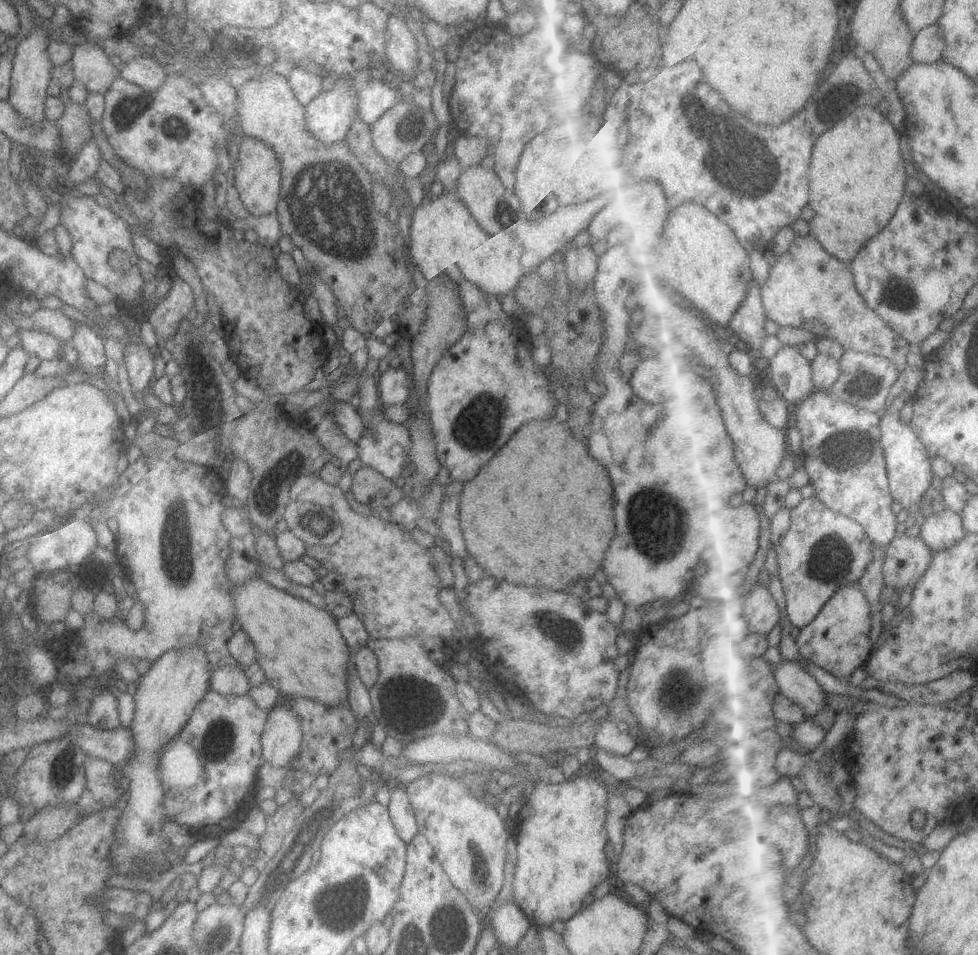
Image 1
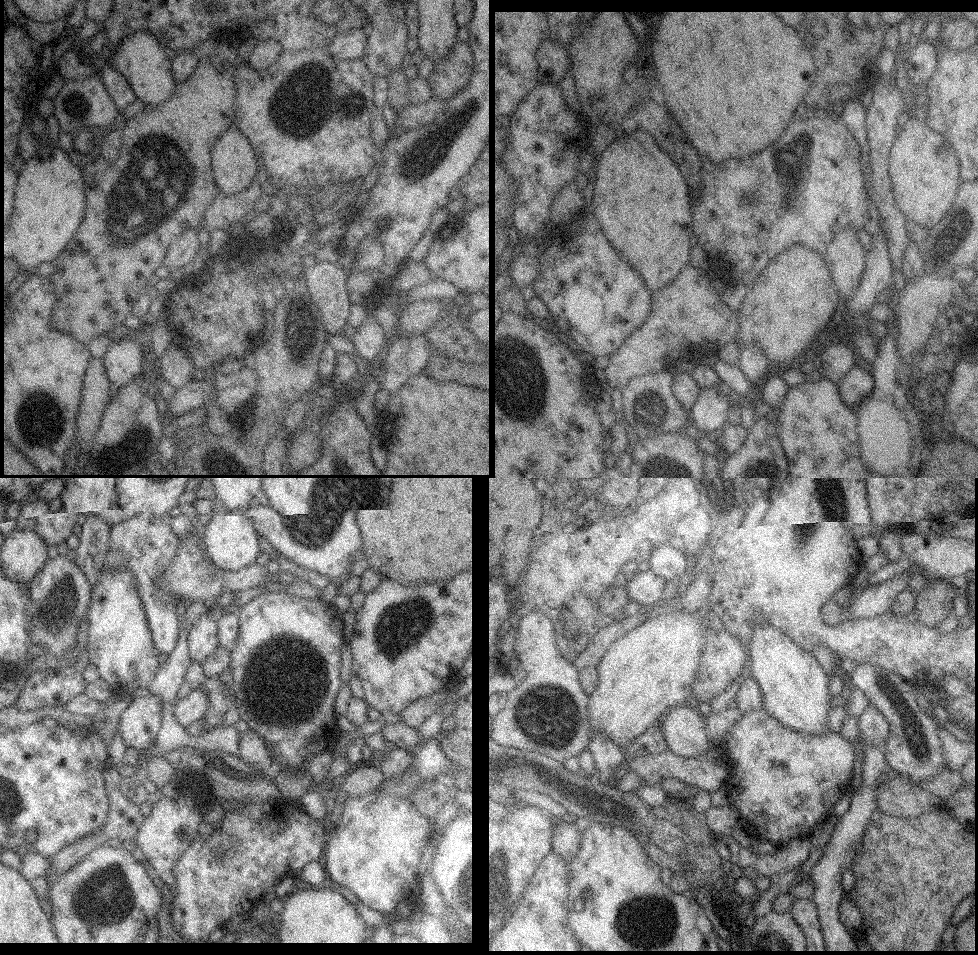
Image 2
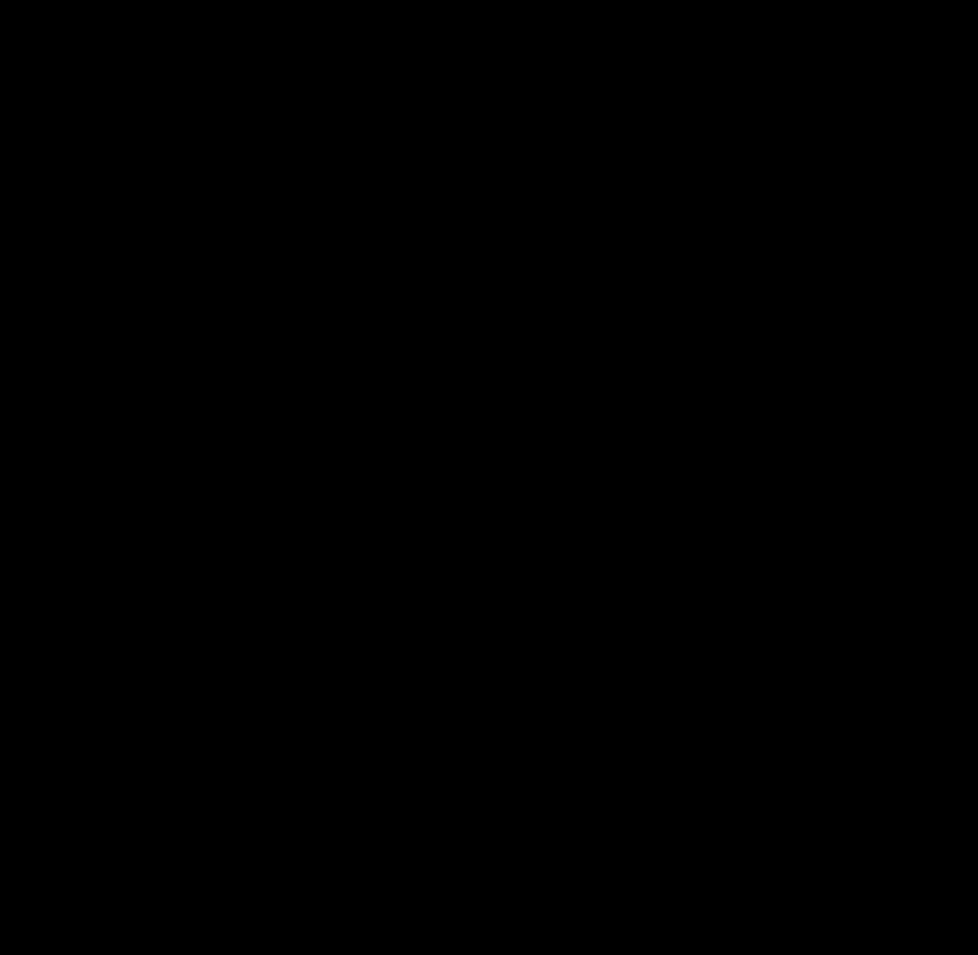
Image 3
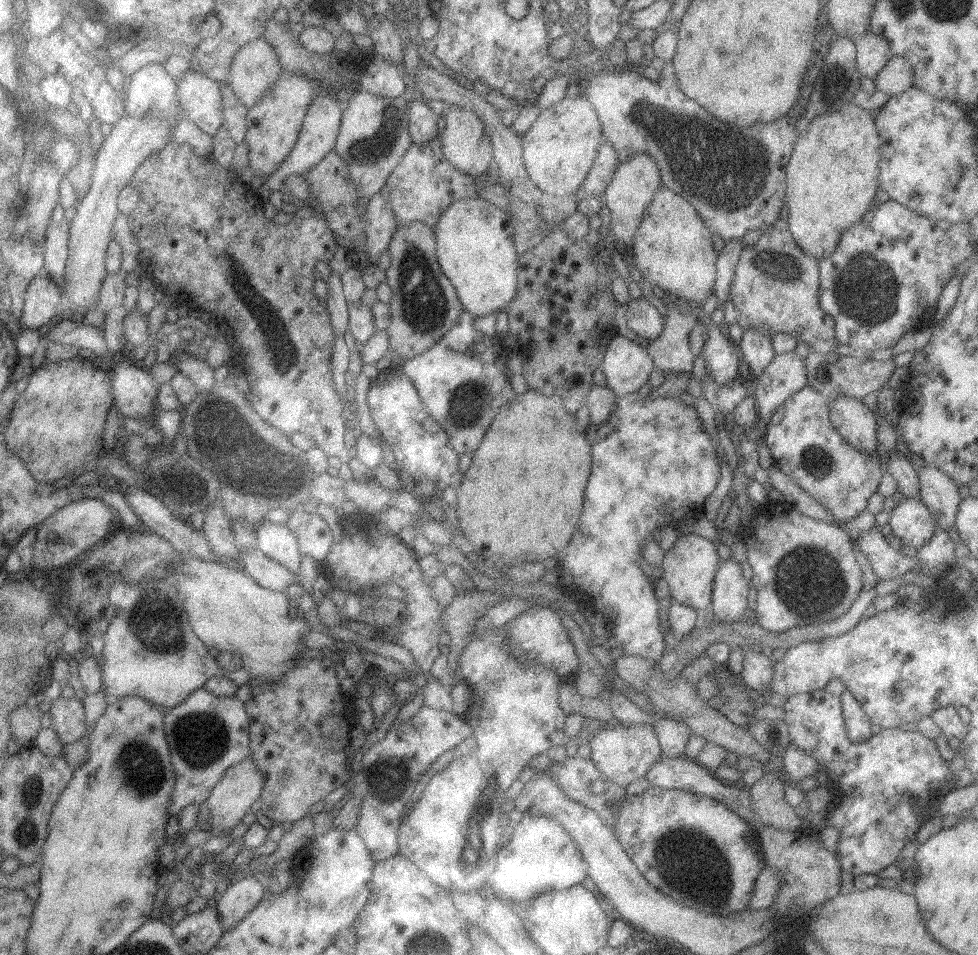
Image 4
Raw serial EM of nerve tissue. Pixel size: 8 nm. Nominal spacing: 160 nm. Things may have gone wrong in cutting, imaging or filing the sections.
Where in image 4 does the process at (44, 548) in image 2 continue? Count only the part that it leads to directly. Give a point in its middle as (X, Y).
(911, 522)

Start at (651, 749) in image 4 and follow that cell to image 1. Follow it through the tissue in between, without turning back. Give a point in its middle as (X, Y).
(607, 738)

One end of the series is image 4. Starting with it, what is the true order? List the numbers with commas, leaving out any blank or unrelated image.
4, 1, 2

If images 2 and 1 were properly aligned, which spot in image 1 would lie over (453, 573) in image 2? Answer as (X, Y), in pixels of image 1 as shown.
(505, 584)

